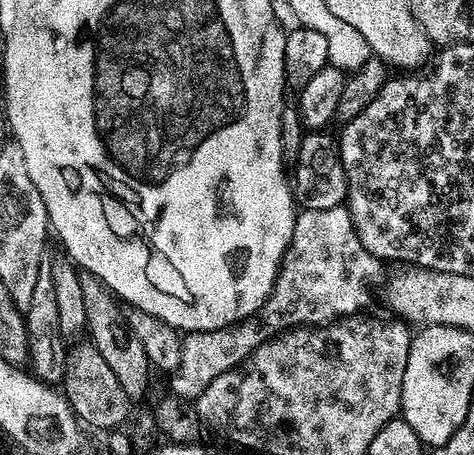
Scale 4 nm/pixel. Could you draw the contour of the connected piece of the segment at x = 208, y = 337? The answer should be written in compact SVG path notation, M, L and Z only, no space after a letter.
M347 207L331 208L330 210L297 211L294 222L294 234L290 238L290 246L280 263L280 273L276 276L276 284L263 306L264 324L256 322L241 322L214 332L191 332L183 337L184 349L179 370L174 374L174 384L171 391L181 398L195 398L222 374L239 369L251 357L252 353L277 334L289 330L300 330L305 326L328 326L333 322L343 321L357 315L359 308L364 308L372 300L372 291L383 285L385 265L366 246L362 246L362 238L358 238L358 230L354 228L352 215Z

